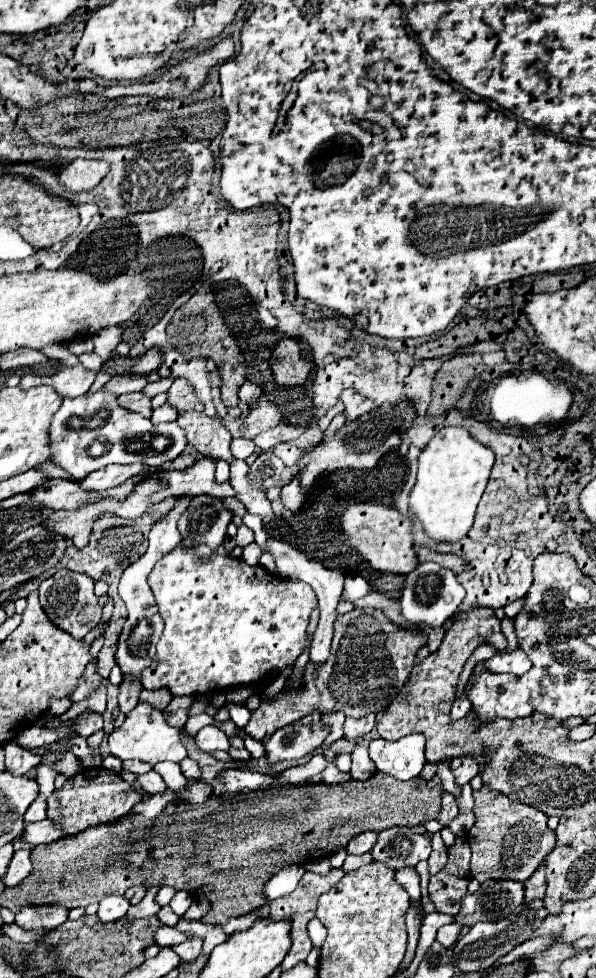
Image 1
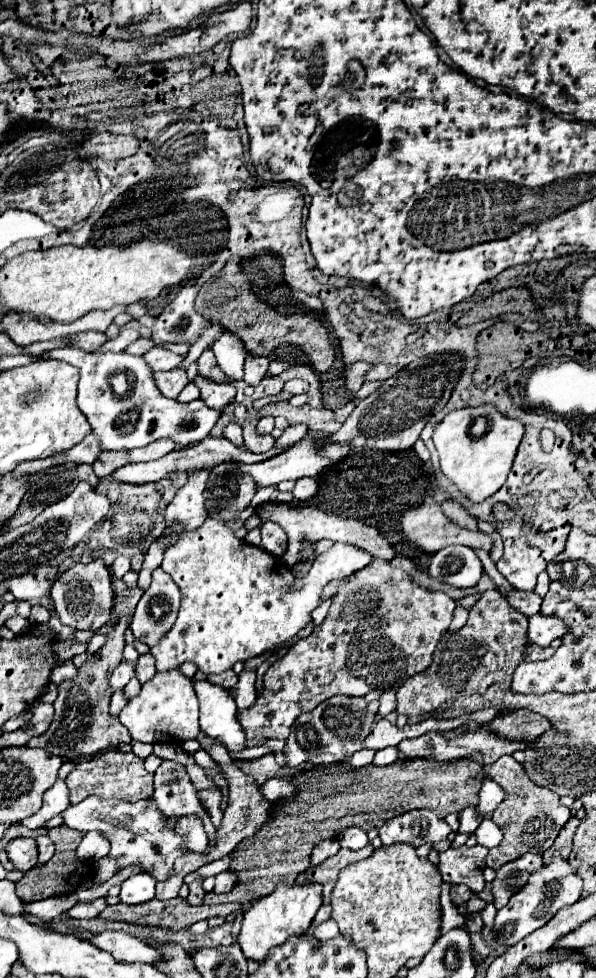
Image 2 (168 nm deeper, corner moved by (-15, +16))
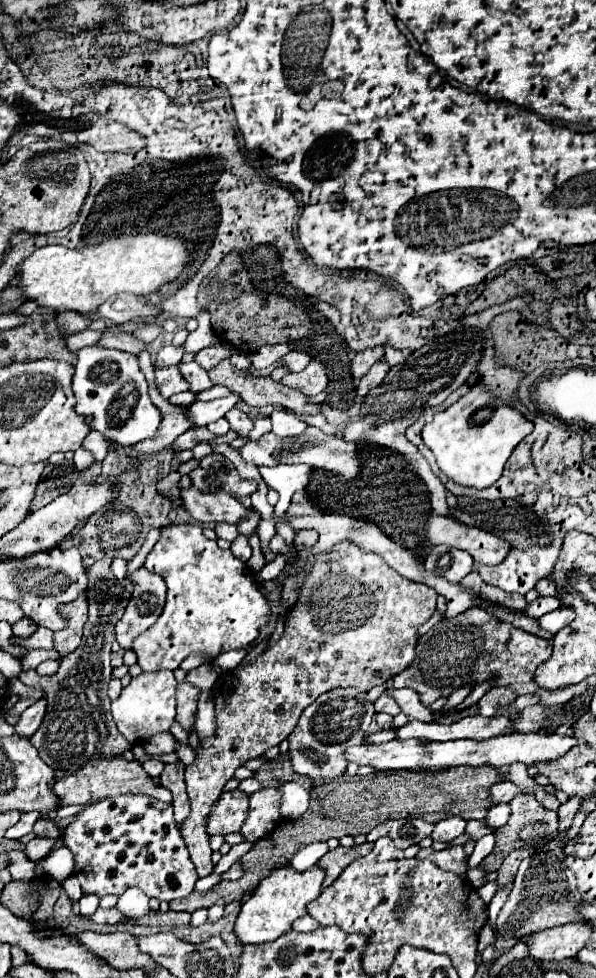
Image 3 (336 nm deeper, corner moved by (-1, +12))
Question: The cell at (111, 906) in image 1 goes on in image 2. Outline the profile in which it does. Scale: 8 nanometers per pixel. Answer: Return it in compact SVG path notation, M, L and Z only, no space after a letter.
M134 874L122 884L120 898L124 904L144 904L154 898L154 878L150 874Z

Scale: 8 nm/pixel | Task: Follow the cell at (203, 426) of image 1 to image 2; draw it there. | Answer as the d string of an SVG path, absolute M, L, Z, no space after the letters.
M196 376L194 384L200 388L200 398L214 410L224 412L224 408L230 404L230 400L236 396L236 388L230 382L224 384L216 384L212 380L204 380L204 376Z

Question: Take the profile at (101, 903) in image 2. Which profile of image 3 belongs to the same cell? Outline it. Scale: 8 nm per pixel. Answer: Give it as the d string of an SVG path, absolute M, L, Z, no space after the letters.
M98 908L94 914L86 916L90 922L96 922L96 924L118 924L118 922L124 922L126 916L122 912L118 912L116 908L110 908L110 910L104 910L104 908Z

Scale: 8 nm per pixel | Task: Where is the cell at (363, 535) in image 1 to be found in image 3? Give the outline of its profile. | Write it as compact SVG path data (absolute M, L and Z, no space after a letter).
M432 516L424 530L432 546L444 544L450 548L460 548L480 564L500 564L510 550L510 546L504 540L498 540L494 534L482 532L480 528L470 528L450 516Z

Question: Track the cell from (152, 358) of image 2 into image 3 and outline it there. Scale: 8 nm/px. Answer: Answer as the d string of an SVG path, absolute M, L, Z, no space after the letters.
M168 344L168 346L164 346L164 348L160 350L160 356L158 356L154 368L170 368L170 366L178 366L182 354L184 354L184 348L182 348L182 346L172 346L172 344Z

